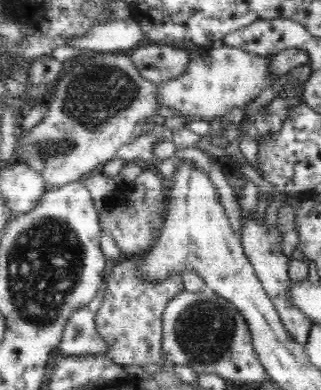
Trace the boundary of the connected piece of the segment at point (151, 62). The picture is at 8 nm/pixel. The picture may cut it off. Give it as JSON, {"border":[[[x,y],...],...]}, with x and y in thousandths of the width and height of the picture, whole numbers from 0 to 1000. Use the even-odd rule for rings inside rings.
{"border":[[[458,108],[399,138],[436,195],[489,215],[583,187],[604,144],[583,126]]]}

